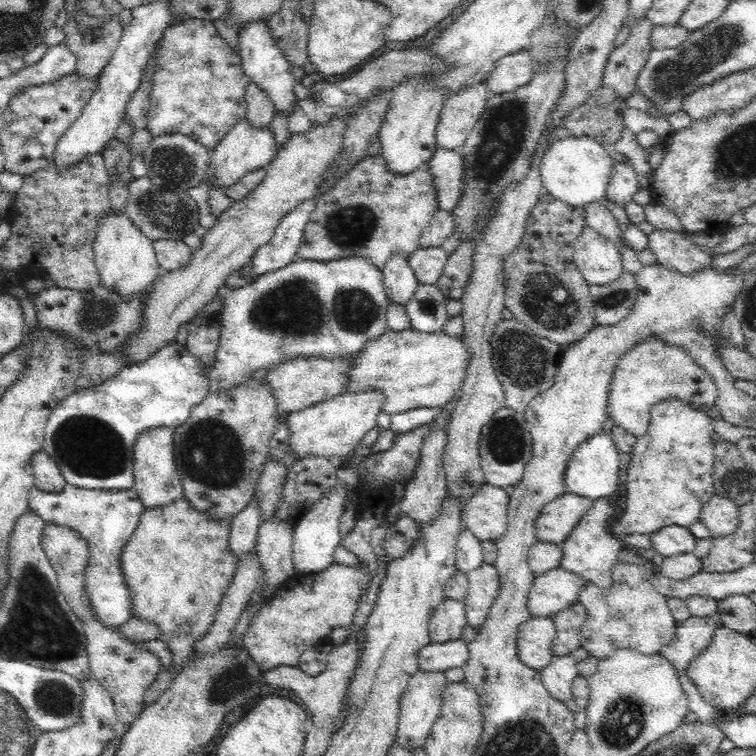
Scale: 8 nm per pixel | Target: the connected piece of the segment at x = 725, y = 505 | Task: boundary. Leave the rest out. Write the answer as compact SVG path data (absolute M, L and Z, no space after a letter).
M714 495L702 507L699 522L714 536L730 536L740 524L739 507L728 497Z

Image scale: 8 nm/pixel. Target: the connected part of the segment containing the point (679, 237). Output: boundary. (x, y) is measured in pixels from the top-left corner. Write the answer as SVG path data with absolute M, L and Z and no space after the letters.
M656 229L648 235L648 248L656 254L659 265L676 270L684 275L693 275L693 272L708 267L712 260L706 249L685 239L684 232L678 233L676 231Z

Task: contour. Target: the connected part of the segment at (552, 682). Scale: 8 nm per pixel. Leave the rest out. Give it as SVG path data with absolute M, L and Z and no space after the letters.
M572 655L553 656L550 664L541 670L541 681L556 700L564 702L572 699L571 686L578 675Z

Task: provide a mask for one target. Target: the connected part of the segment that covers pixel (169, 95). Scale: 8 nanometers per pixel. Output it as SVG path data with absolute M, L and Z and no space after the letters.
M200 18L176 21L163 32L159 43L161 47L157 56L158 66L153 74L152 92L149 93L146 127L153 137L180 133L211 150L247 114L245 92L251 80L243 71L240 53L236 53L220 37L212 21Z

